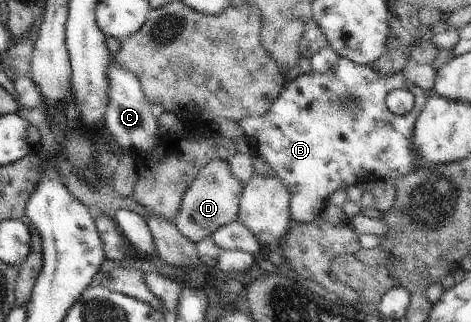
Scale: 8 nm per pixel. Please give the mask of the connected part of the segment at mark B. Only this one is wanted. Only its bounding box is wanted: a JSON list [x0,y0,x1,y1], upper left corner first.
[238,57,432,225]

